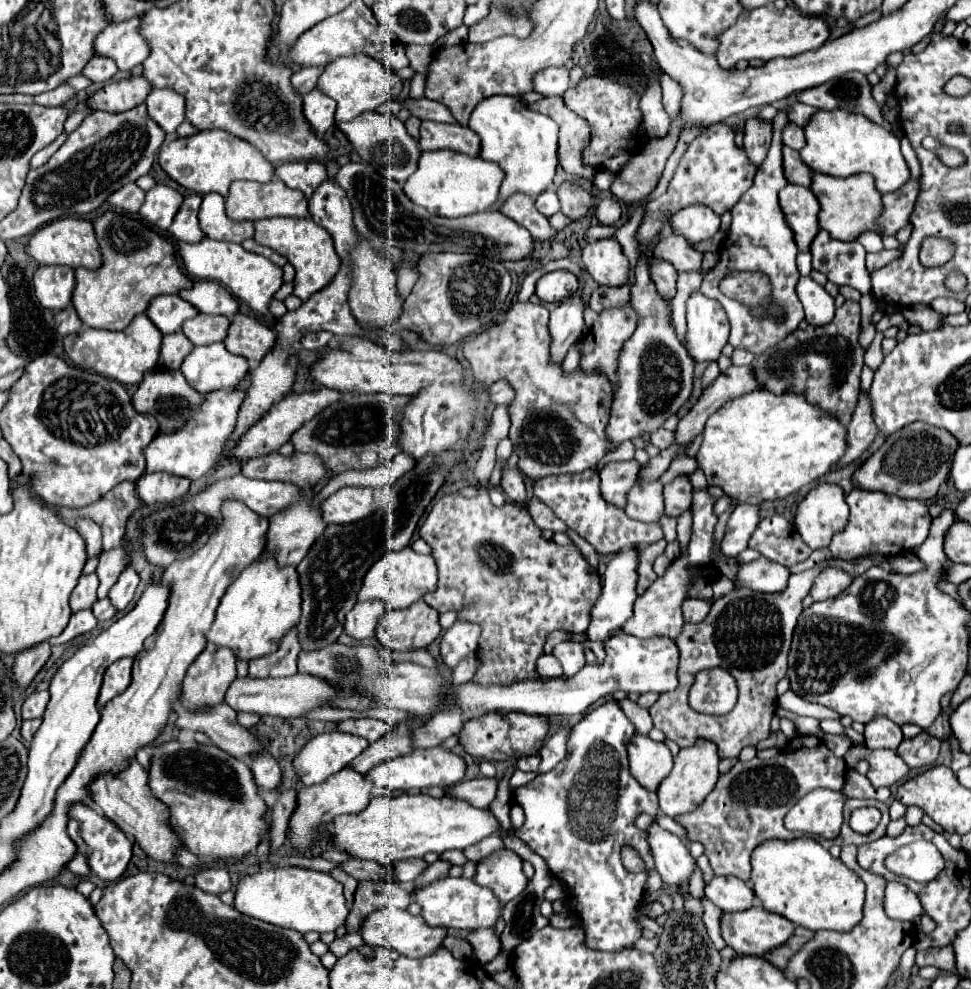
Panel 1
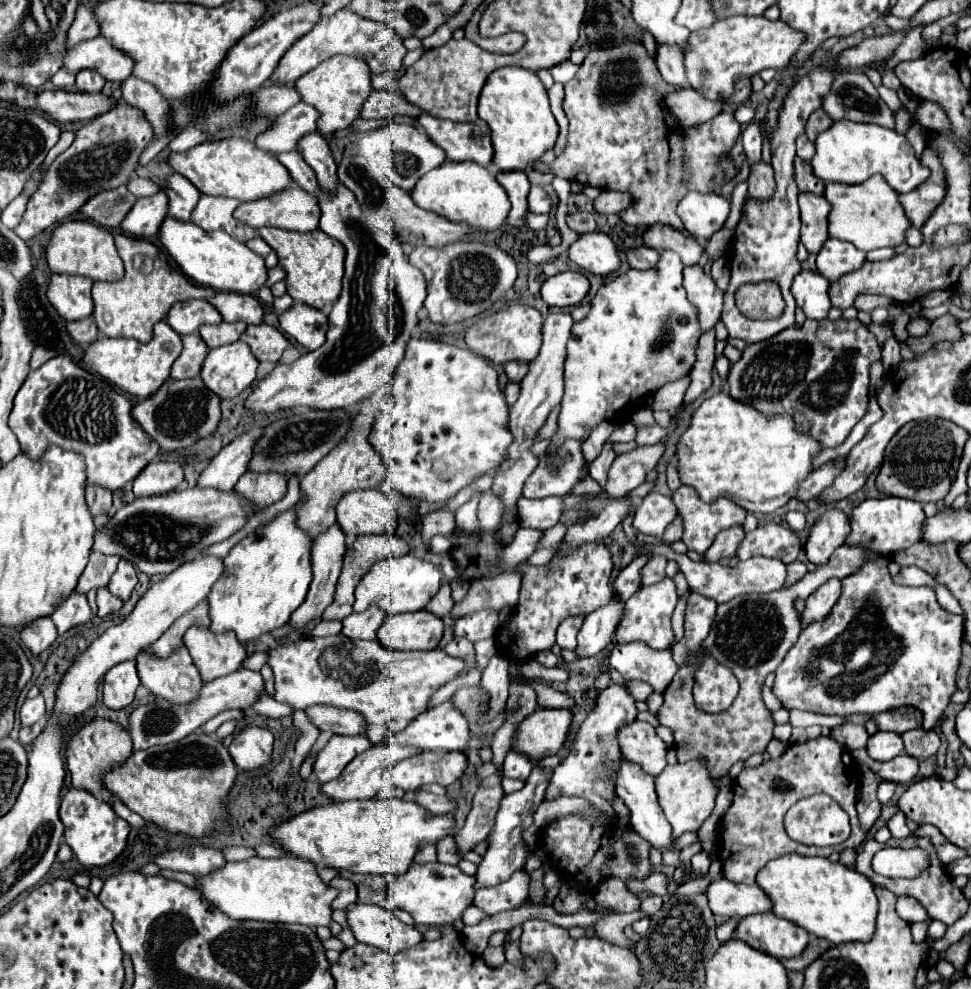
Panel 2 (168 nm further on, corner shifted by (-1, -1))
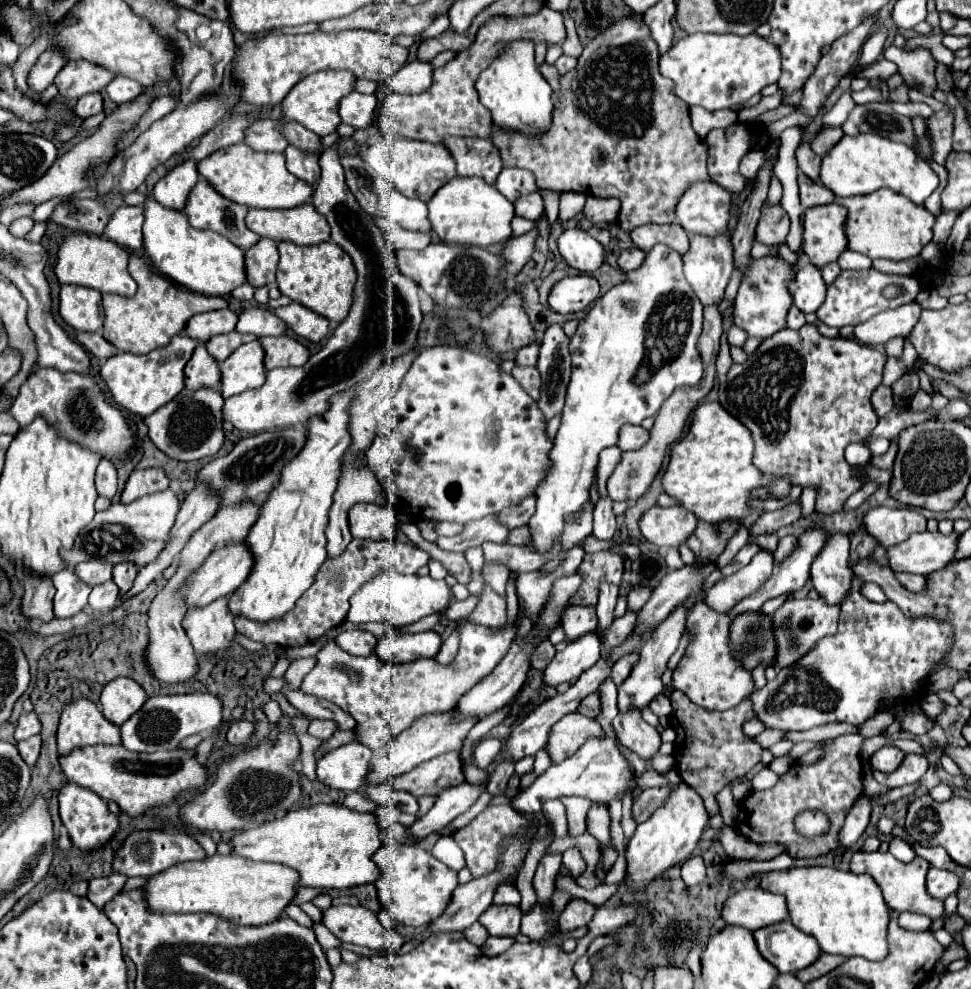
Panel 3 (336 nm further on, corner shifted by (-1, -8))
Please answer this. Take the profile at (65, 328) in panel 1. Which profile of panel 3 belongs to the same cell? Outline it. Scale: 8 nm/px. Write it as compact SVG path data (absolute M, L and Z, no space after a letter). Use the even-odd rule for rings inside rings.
M77 332L77 342L87 350L91 352L93 356L97 356L99 360L107 360L111 356L115 356L119 350L113 348L113 344L109 344L103 334L99 332Z

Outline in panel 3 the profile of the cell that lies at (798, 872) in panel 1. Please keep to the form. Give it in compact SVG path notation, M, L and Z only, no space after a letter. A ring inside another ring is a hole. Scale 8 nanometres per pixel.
M789 868L781 872L767 872L761 888L787 898L791 922L815 936L823 952L841 954L845 958L861 956L867 960L883 960L889 954L887 926L891 910L883 900L881 888L869 874L841 872L835 868Z

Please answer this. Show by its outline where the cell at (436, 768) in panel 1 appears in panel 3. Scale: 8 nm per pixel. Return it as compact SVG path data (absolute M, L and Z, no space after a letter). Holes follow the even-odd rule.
M447 752L445 756L437 756L433 760L427 760L425 764L419 764L411 772L405 772L401 776L393 776L389 782L395 790L405 790L417 798L419 796L437 796L443 788L453 788L465 780L465 774L461 778L461 770L463 770L463 762L459 758L459 752Z

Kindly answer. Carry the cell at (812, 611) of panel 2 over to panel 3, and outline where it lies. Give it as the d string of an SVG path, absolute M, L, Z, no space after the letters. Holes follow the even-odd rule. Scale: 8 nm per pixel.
M821 598L817 600L787 600L781 608L775 610L771 616L773 620L773 632L777 640L777 668L787 668L789 664L795 664L813 648L813 644L819 638L837 634L837 620L839 620L839 608L825 604Z

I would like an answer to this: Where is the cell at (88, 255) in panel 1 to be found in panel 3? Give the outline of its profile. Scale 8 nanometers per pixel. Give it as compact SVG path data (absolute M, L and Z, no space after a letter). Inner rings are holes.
M71 234L65 238L65 242L59 248L55 274L61 284L89 286L93 290L99 290L101 294L133 296L137 292L137 282L131 278L127 270L127 262L129 262L127 248L115 244L113 240L107 240L103 236L89 236L89 234Z

